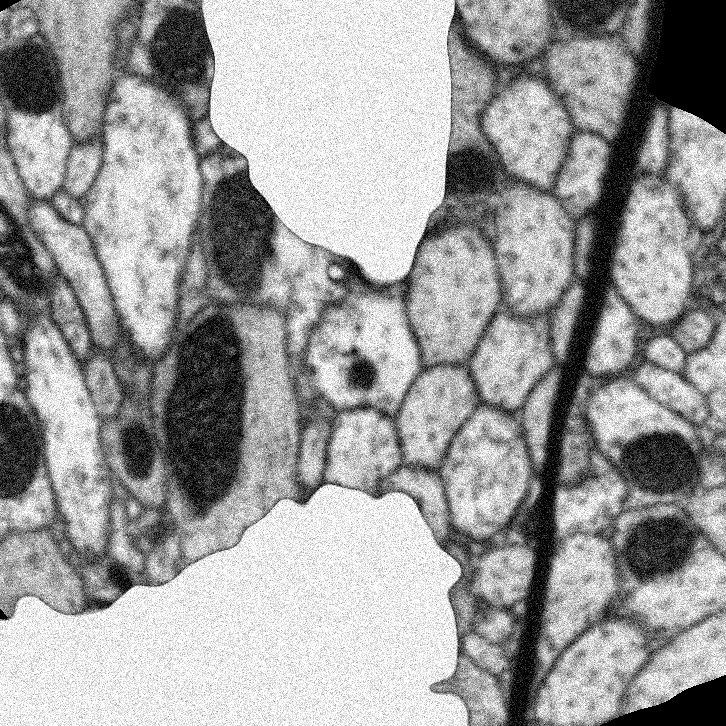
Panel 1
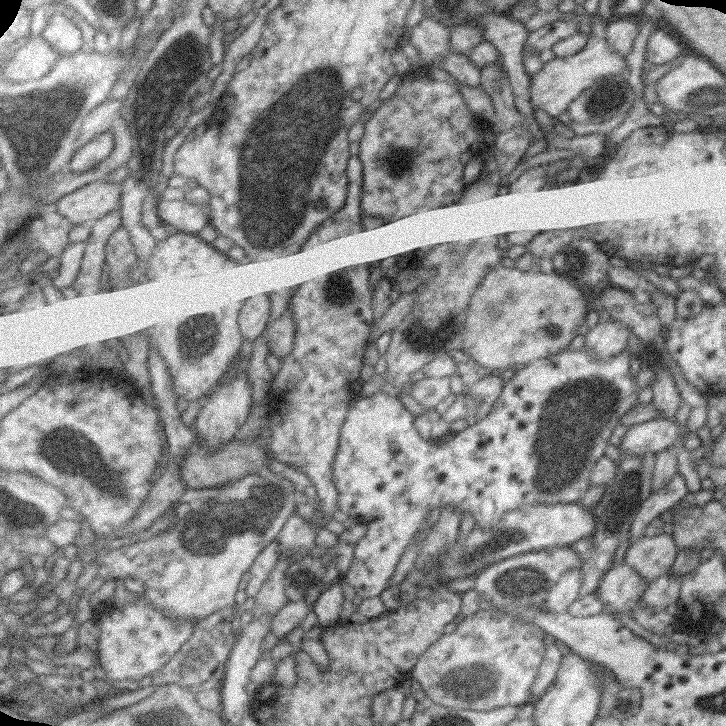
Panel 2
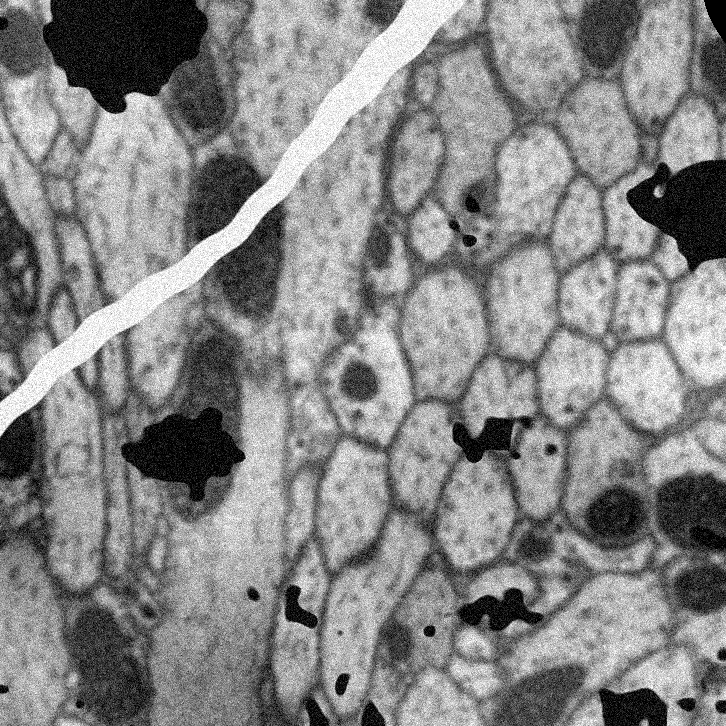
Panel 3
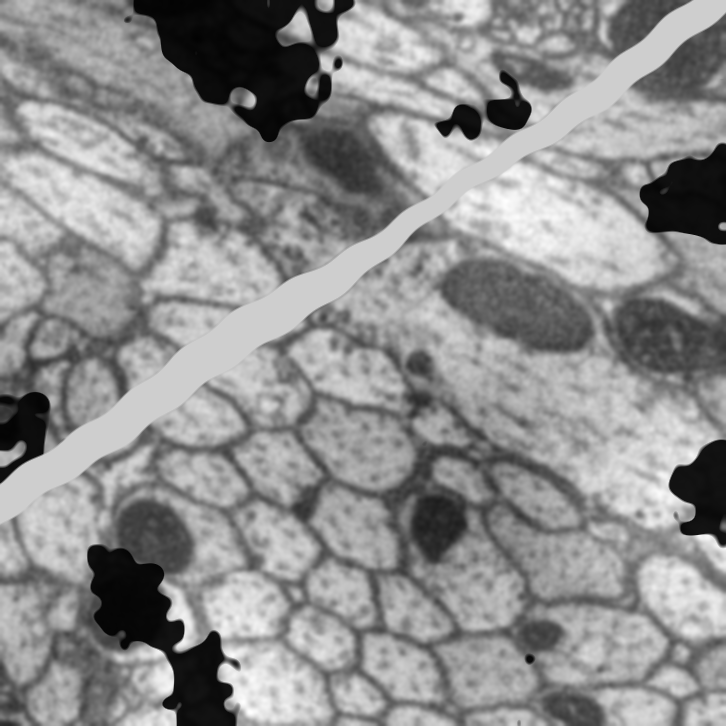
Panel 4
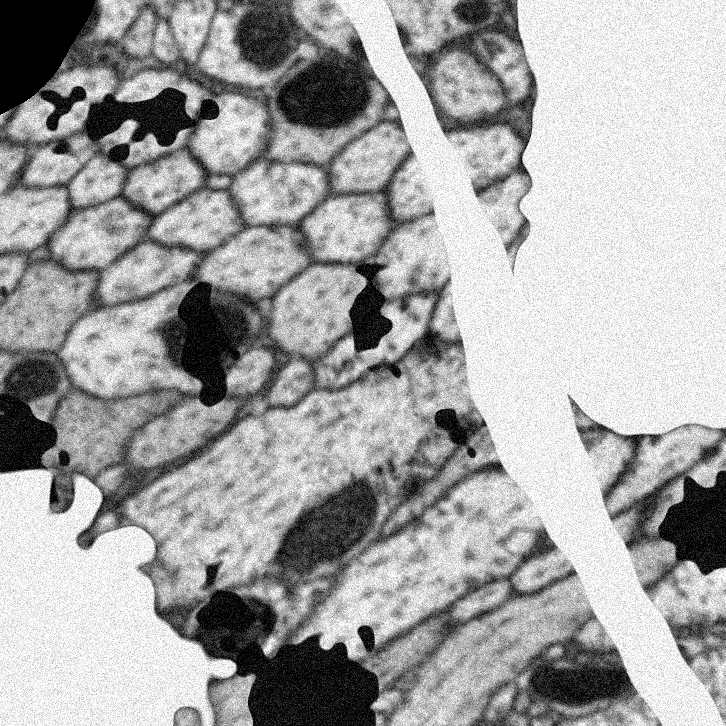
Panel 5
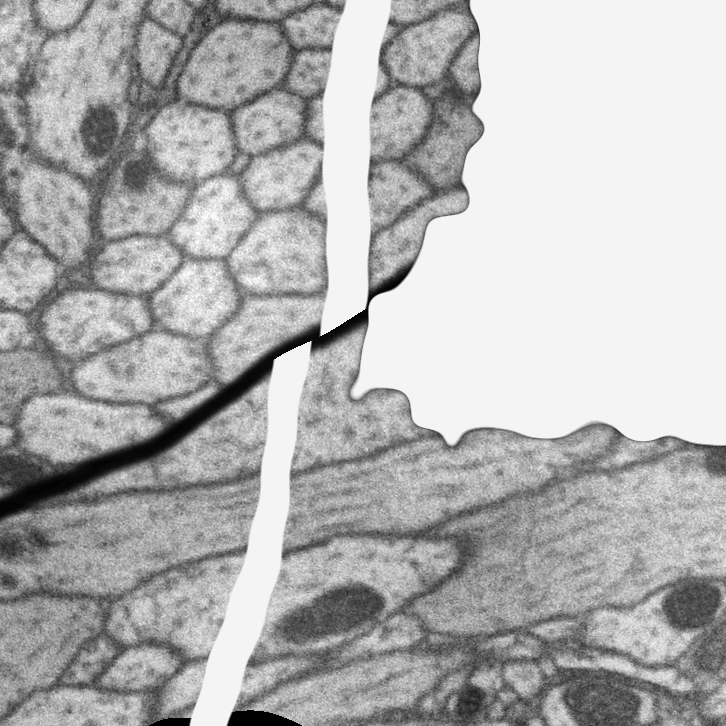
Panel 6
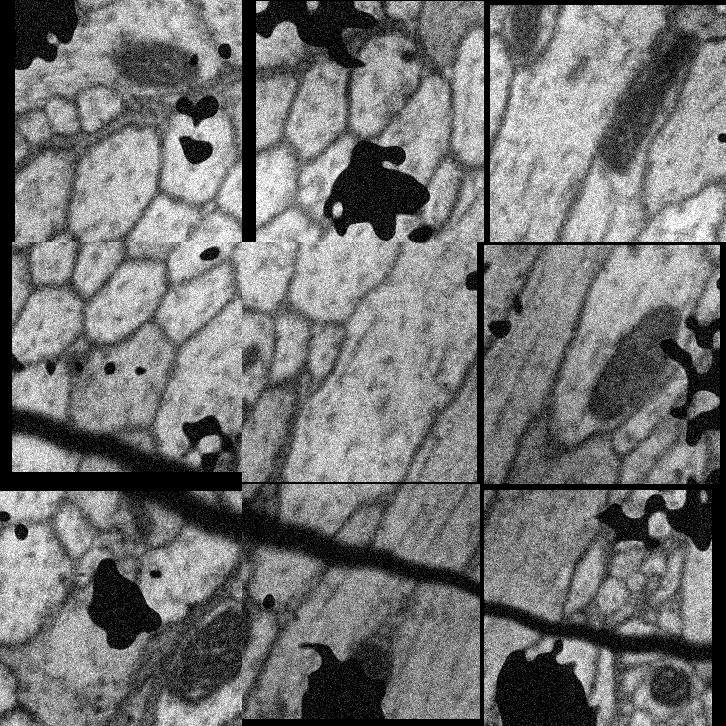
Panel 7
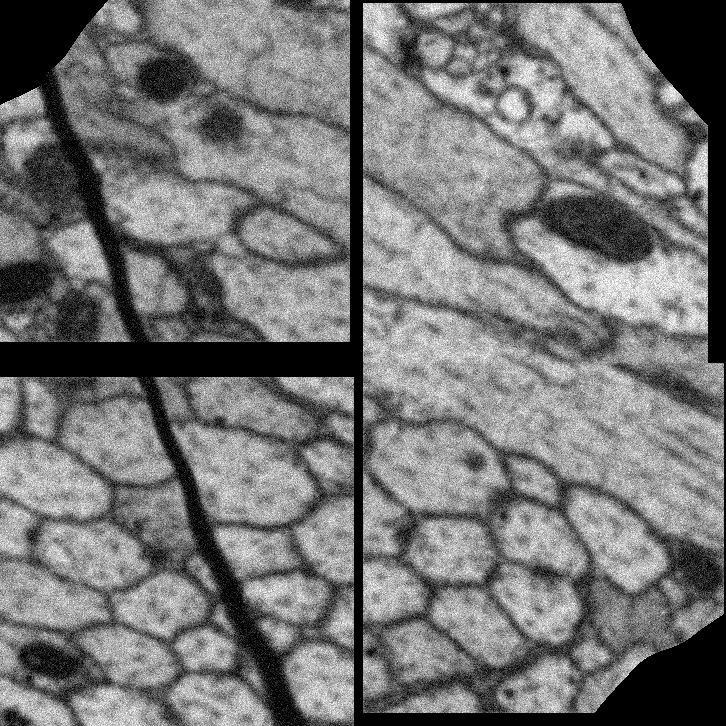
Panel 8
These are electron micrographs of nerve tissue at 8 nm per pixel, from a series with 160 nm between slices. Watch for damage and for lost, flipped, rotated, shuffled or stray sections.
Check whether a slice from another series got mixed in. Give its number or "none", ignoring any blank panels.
2

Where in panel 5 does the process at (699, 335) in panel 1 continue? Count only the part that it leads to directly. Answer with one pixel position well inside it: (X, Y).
(137, 43)

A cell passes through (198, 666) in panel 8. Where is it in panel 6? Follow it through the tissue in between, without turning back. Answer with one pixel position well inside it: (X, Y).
(322, 24)

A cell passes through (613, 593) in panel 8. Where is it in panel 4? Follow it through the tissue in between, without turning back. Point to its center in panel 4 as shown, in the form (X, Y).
(93, 291)

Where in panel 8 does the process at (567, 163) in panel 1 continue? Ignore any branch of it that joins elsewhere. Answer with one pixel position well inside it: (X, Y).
(237, 552)

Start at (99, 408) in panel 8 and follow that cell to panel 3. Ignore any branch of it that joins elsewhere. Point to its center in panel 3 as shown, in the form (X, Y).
(535, 56)

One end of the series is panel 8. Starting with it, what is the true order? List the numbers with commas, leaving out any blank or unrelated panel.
8, 7, 6, 5, 4, 3, 1

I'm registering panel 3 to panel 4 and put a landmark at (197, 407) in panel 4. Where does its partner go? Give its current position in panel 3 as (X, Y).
(472, 527)

